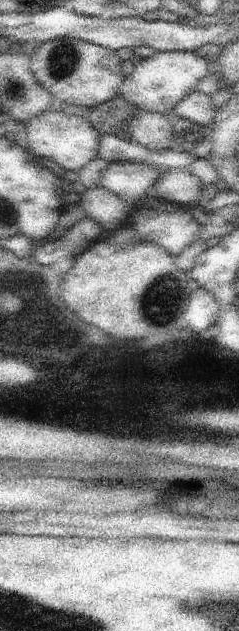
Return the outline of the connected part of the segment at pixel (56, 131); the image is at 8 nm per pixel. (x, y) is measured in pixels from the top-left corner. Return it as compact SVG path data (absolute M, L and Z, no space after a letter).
M44 112L36 118L32 118L28 124L24 124L24 132L28 134L28 144L30 152L40 158L50 158L64 170L74 170L78 172L82 166L98 158L98 144L100 144L100 134L96 128L88 122L86 116L70 116L64 112Z

